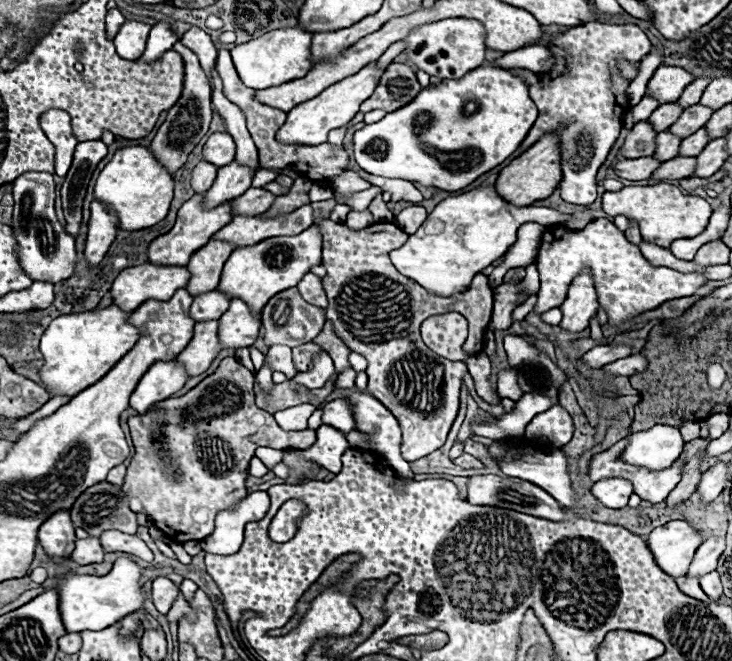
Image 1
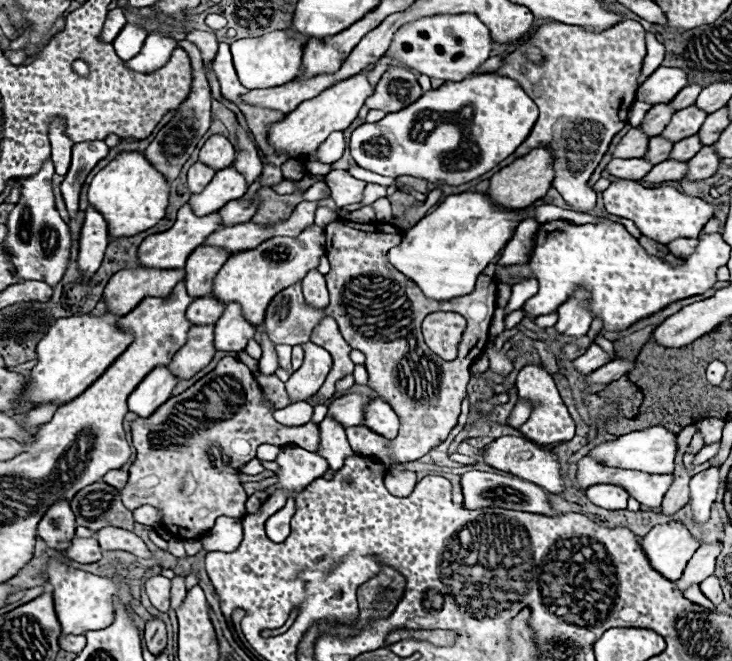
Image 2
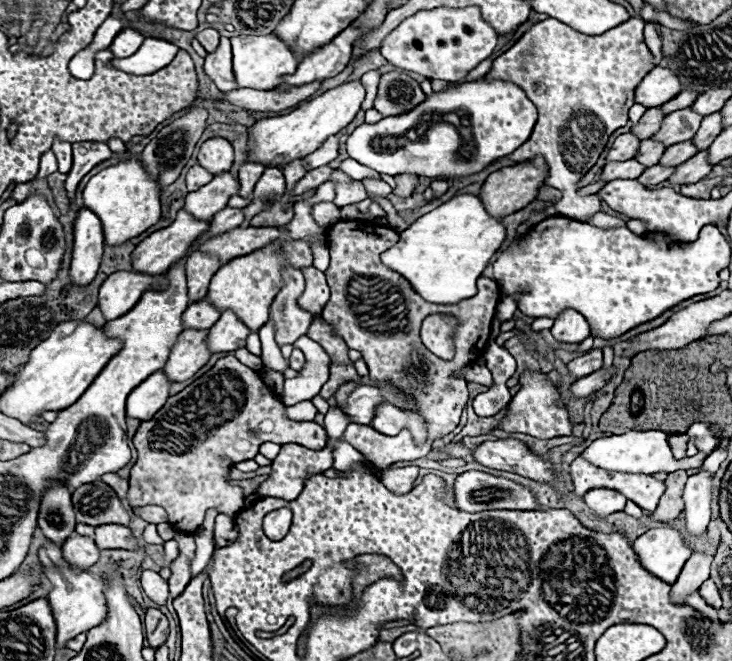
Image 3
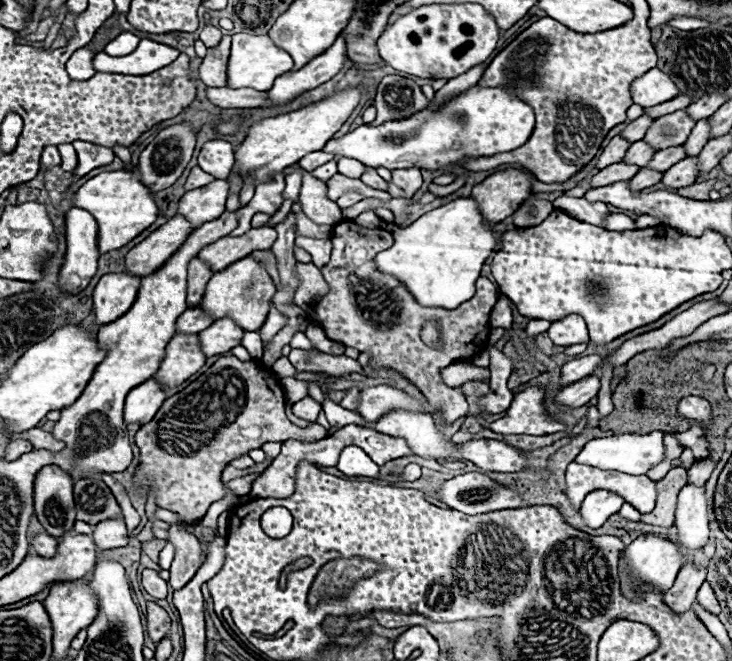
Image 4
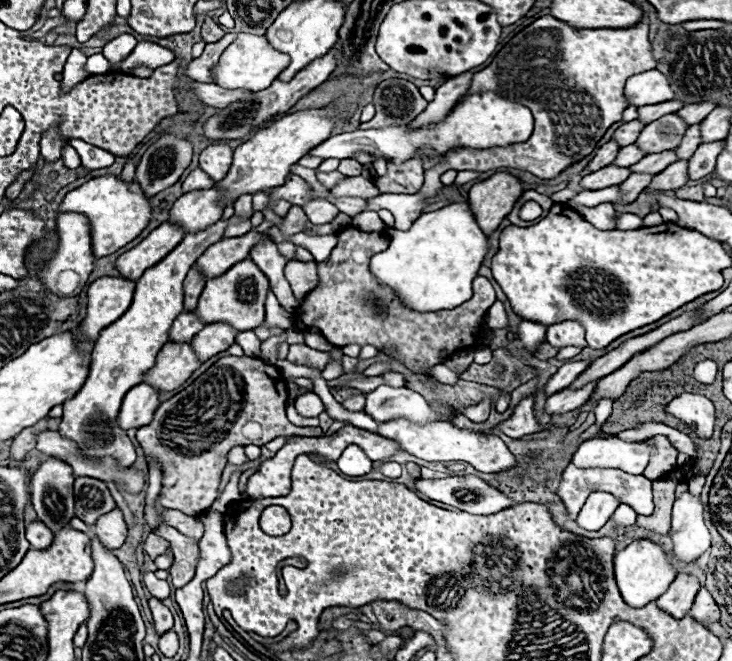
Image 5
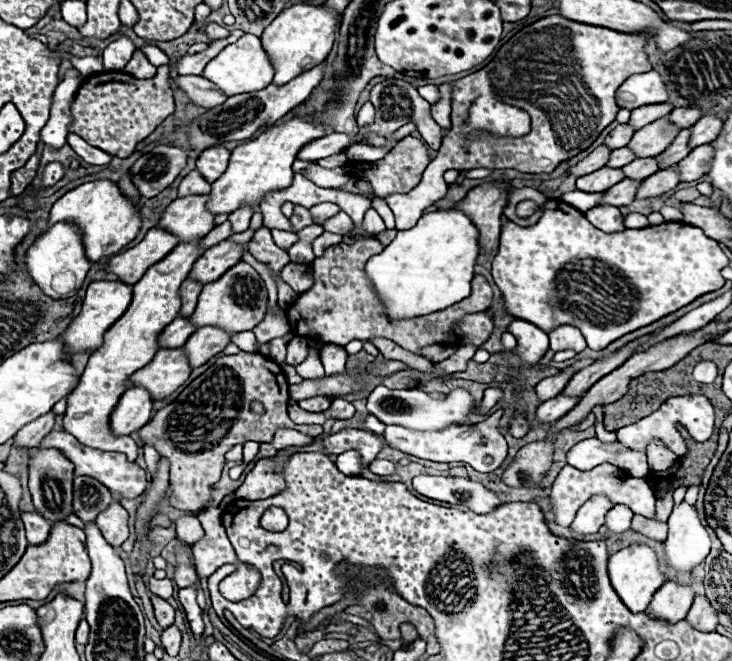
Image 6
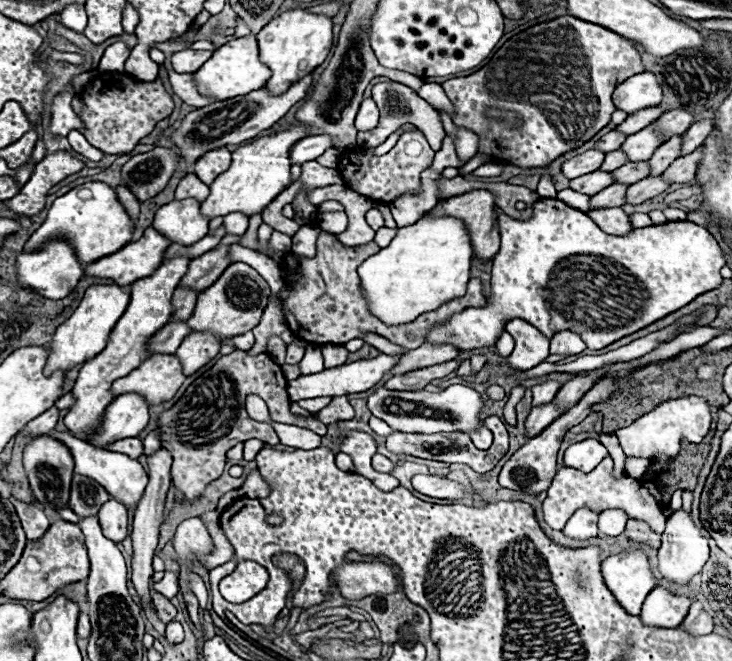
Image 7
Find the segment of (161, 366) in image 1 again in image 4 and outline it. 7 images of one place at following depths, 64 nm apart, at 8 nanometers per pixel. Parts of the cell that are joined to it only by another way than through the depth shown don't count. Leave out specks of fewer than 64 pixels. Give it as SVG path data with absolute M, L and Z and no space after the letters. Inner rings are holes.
M154 378L142 382L130 394L124 402L124 424L146 424L154 418L162 402L166 400L166 394L162 390L162 384L158 384Z

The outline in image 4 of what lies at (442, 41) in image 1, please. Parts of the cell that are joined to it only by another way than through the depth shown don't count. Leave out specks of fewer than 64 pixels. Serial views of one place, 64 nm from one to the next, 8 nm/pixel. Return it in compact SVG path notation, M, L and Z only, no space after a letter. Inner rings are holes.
M426 4L388 24L378 38L378 52L398 72L418 78L456 78L486 62L496 48L500 28L480 4Z

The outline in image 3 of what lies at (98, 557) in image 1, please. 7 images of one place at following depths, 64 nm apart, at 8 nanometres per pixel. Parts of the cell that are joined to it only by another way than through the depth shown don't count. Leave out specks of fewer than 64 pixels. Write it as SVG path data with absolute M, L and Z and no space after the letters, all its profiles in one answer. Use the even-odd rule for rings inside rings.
M72 534L62 544L62 558L64 558L64 562L68 562L76 570L82 570L82 572L88 570L92 564L96 564L98 556L100 556L100 550L96 548L94 540L88 538L88 536Z

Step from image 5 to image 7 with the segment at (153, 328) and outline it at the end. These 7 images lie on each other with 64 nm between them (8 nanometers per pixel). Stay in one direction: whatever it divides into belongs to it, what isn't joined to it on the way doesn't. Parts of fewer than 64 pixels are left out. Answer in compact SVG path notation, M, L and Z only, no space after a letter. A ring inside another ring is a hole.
M186 256L172 258L168 262L162 262L160 268L152 276L146 276L146 278L140 278L138 282L134 282L132 294L130 294L130 304L128 304L126 312L122 314L122 318L118 320L118 324L114 326L106 348L98 356L90 358L80 368L76 384L72 388L76 402L70 408L70 412L64 416L64 424L68 426L68 430L76 432L82 440L86 440L86 434L92 434L98 428L100 418L102 418L108 402L114 400L114 396L110 392L112 382L118 378L124 378L142 360L148 358L146 340L154 334L154 330L160 330L164 324L168 324L168 320L172 316L170 300L172 300L172 294L182 280L182 276L188 270L188 262L190 262L190 258L186 258ZM124 438L124 440L118 440L114 444L108 446L108 450L112 452L120 452L120 454L126 454L130 458L140 458L144 454L144 446L138 438Z

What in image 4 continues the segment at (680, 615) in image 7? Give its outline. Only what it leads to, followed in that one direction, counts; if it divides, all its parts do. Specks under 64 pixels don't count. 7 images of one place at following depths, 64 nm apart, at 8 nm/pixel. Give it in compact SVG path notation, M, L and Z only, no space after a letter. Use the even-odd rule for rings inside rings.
M686 564L680 568L674 586L664 594L664 604L670 606L674 612L686 612L692 608L696 600L698 586L706 580L706 570L694 564Z

